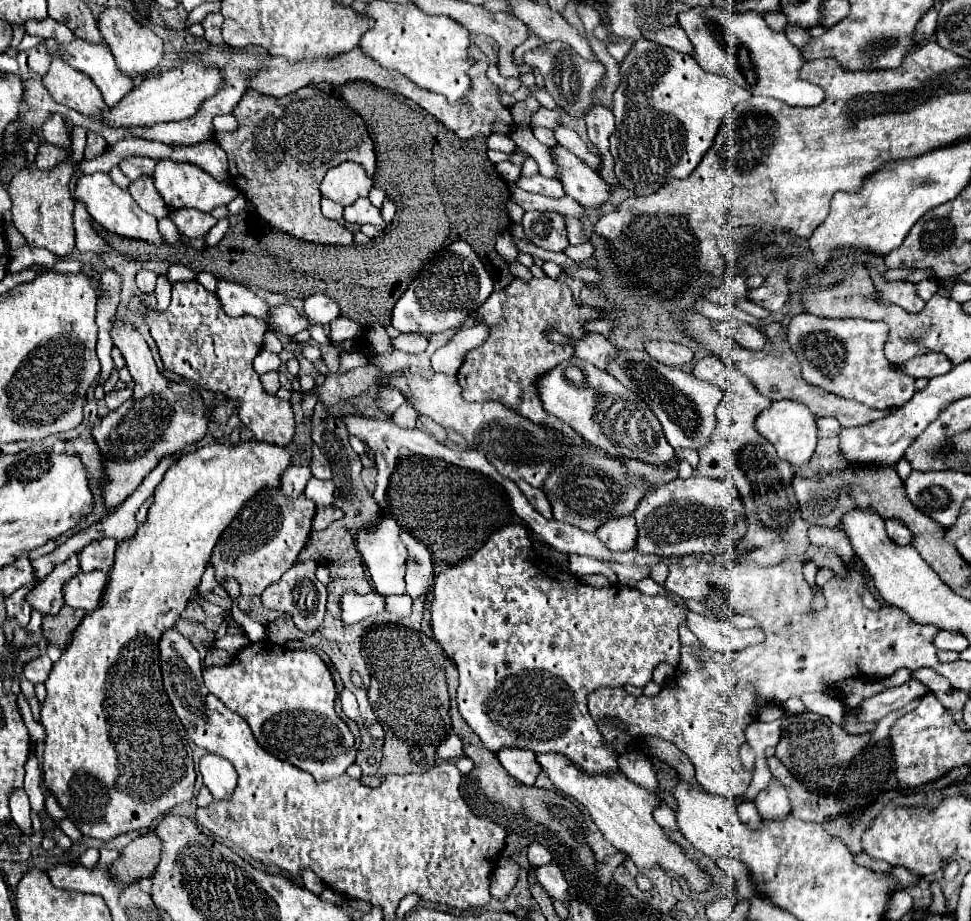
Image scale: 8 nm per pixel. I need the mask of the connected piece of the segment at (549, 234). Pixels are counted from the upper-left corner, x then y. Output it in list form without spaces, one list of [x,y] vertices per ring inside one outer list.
[[[526,212],[522,228],[526,238],[544,250],[562,252],[568,244],[564,220],[556,212]]]

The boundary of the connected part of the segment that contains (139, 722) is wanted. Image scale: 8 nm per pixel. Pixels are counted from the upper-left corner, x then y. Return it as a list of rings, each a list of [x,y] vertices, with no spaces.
[[[240,440],[238,444],[232,442],[216,442],[216,444],[208,444],[204,448],[192,450],[184,456],[178,458],[178,462],[174,462],[168,472],[164,474],[164,480],[160,482],[160,486],[154,492],[154,502],[148,510],[146,522],[138,526],[136,534],[126,540],[126,542],[118,542],[118,554],[114,554],[114,566],[108,572],[108,582],[104,588],[104,594],[100,598],[100,606],[92,612],[88,612],[82,622],[78,624],[78,630],[74,630],[70,644],[62,650],[62,656],[58,662],[54,662],[52,672],[48,676],[46,684],[46,698],[42,702],[42,726],[46,728],[46,746],[44,746],[44,784],[46,788],[58,798],[60,806],[66,810],[66,818],[70,818],[76,828],[90,838],[98,838],[98,840],[112,840],[118,834],[130,832],[130,830],[146,830],[152,826],[152,822],[158,820],[158,816],[162,816],[164,812],[168,812],[170,808],[174,808],[180,802],[190,800],[194,794],[194,760],[192,760],[192,748],[190,748],[190,740],[186,736],[186,730],[180,722],[180,718],[174,714],[168,694],[164,690],[162,684],[162,670],[160,670],[160,650],[158,650],[158,642],[162,638],[162,634],[168,628],[174,628],[182,610],[186,608],[188,600],[192,598],[192,594],[196,592],[196,588],[200,586],[200,578],[206,570],[206,562],[210,560],[212,548],[216,546],[220,534],[226,530],[226,526],[230,526],[230,522],[234,520],[234,516],[238,516],[242,512],[242,506],[246,506],[246,502],[250,502],[250,498],[254,498],[258,492],[268,490],[268,488],[280,488],[282,486],[282,474],[286,472],[286,468],[292,464],[292,456],[300,452],[294,446],[270,446],[268,442],[258,442],[258,440]]]

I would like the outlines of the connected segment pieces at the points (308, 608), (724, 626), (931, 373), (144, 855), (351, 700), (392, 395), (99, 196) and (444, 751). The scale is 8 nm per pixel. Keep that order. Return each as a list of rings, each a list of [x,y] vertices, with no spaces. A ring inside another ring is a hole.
[[[292,566],[288,572],[282,574],[282,578],[274,584],[270,584],[262,592],[262,604],[272,610],[282,610],[292,616],[296,628],[304,632],[316,632],[322,624],[324,610],[326,610],[326,586],[316,578],[316,566]]]
[[[694,614],[694,634],[704,646],[710,646],[710,650],[718,650],[718,652],[742,650],[764,638],[758,628],[736,630],[726,620],[708,620],[698,614]]]
[[[924,354],[924,356],[918,356],[918,358],[912,358],[904,364],[898,364],[906,374],[910,374],[912,378],[934,378],[934,376],[940,376],[940,374],[946,374],[952,370],[952,362],[944,356],[944,354]]]
[[[150,830],[132,840],[120,852],[120,858],[112,864],[112,874],[122,884],[130,884],[138,878],[152,876],[158,866],[160,850],[162,850],[162,840],[158,838],[158,834],[154,834],[154,830]]]
[[[344,688],[344,690],[342,690],[342,696],[340,696],[340,704],[342,704],[342,710],[344,710],[344,714],[346,714],[348,718],[352,718],[352,720],[356,720],[356,722],[360,720],[356,698],[354,698],[354,694],[352,694],[348,688]]]
[[[380,388],[378,390],[378,406],[386,412],[386,414],[394,414],[394,410],[398,406],[402,406],[406,402],[404,394],[400,392],[400,388]]]
[[[96,172],[96,174],[88,174],[88,176],[80,176],[74,188],[74,198],[78,202],[82,202],[88,210],[88,214],[92,216],[92,220],[96,220],[100,226],[104,226],[108,232],[126,236],[126,238],[138,238],[138,240],[146,240],[146,242],[154,242],[160,244],[162,236],[158,232],[158,224],[156,218],[146,214],[136,200],[130,196],[128,190],[118,188],[108,174],[104,172]]]
[[[450,734],[448,740],[440,746],[438,756],[442,760],[456,760],[462,756],[462,740],[458,738],[458,734]]]

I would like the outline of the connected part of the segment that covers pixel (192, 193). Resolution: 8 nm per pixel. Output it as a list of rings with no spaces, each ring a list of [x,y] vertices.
[[[158,160],[156,172],[154,172],[154,186],[160,192],[160,196],[164,198],[168,208],[196,208],[200,212],[212,212],[216,206],[228,204],[232,198],[236,198],[240,194],[240,190],[236,190],[232,184],[228,182],[216,182],[214,178],[210,178],[210,174],[206,174],[204,170],[186,164],[186,162],[172,162],[172,160]]]

